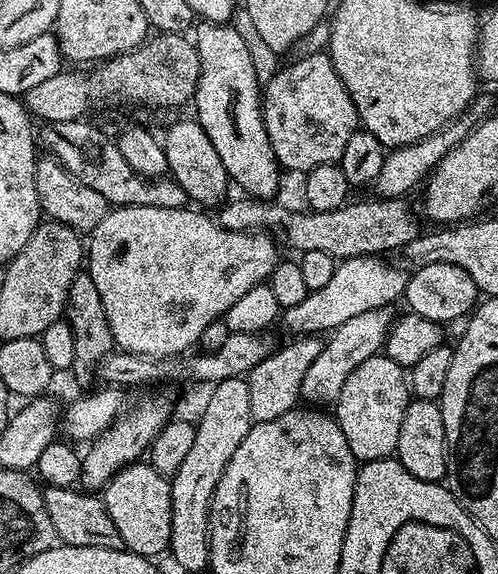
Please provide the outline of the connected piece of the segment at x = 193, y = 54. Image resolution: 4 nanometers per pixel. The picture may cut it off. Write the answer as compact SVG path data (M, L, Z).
M157 32L136 49L120 53L117 57L109 57L108 60L85 69L88 69L85 73L61 71L38 83L38 87L30 87L30 91L22 97L25 109L37 122L62 123L87 118L92 108L100 109L103 105L145 105L148 109L172 109L175 105L184 104L187 106L196 93L200 60L195 44L185 34Z

